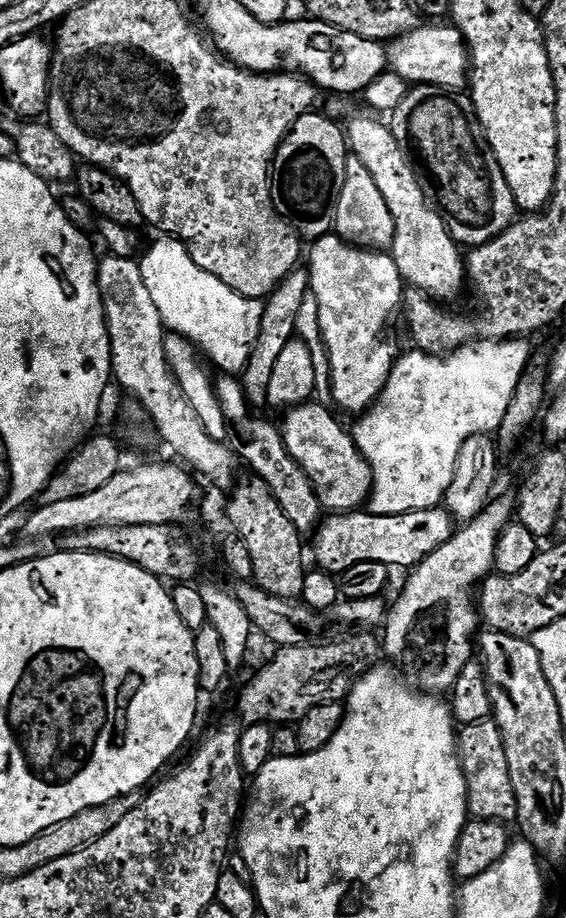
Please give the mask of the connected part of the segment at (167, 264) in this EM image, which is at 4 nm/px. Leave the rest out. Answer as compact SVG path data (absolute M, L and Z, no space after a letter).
M164 234L161 235L154 246L147 252L146 256L139 261L142 270L142 278L149 288L150 298L154 306L162 314L164 327L175 335L185 336L191 340L199 349L204 350L207 356L220 368L223 373L237 375L243 373L246 362L250 358L261 333L261 320L264 314L264 304L261 300L247 299L236 291L230 290L221 279L215 278L202 270L194 262L191 249L185 241Z

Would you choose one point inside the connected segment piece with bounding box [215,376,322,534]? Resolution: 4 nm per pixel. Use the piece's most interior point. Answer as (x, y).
(259, 443)

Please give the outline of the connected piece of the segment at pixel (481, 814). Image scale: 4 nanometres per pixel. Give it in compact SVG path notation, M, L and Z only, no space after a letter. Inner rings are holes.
M489 718L463 725L458 732L458 751L460 765L468 783L469 813L477 820L515 821L518 798L514 794L514 782L510 782L510 762L506 762L502 730L495 719Z

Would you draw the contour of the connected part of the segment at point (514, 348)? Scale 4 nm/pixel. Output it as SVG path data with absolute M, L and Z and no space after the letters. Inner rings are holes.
M509 338L507 340L489 340L481 339L479 342L473 342L459 348L457 352L450 352L446 356L429 356L427 352L411 350L399 357L395 367L392 368L390 378L386 386L380 392L380 398L376 401L374 407L363 413L354 428L354 439L356 449L363 454L368 465L372 467L372 495L366 505L367 511L376 516L401 516L414 510L426 510L427 508L439 508L445 503L451 483L456 477L456 467L458 466L458 456L462 454L462 446L470 438L481 434L495 433L502 426L502 418L506 418L506 410L510 410L510 398L514 398L514 390L518 390L518 382L522 374L530 367L528 360L532 356L532 348L528 345L529 341L524 338Z

